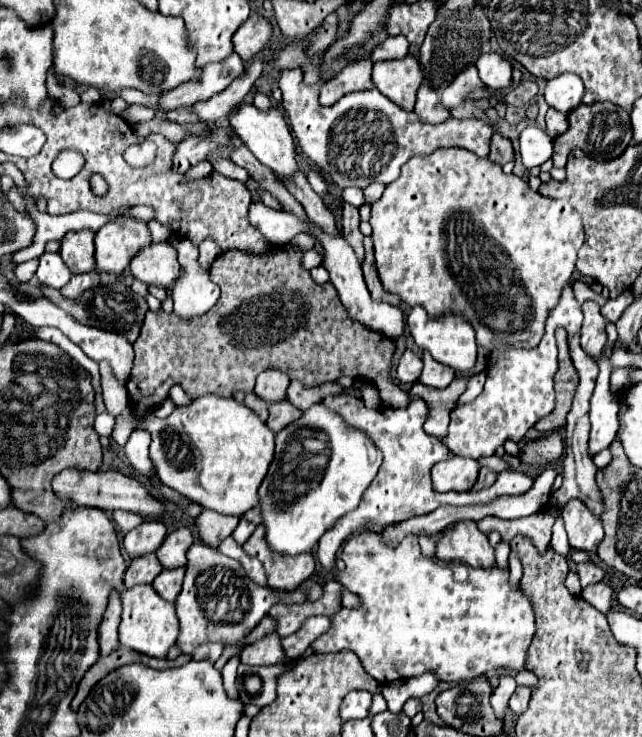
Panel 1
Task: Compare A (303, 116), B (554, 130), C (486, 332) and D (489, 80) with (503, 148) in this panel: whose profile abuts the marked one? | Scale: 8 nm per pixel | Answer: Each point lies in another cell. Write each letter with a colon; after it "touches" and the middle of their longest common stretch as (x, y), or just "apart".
A: touches (489, 143)
B: apart
C: touches (493, 162)
D: apart

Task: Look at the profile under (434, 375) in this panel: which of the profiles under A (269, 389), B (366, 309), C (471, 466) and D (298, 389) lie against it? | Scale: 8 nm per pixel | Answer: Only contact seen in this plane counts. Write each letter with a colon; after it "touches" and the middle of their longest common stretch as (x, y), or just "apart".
A: apart
B: apart
C: apart
D: apart

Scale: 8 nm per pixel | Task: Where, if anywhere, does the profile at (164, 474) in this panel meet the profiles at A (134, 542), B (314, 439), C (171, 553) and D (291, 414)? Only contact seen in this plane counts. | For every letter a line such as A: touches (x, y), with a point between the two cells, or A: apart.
A: apart
B: touches (267, 469)
C: apart
D: touches (269, 428)

